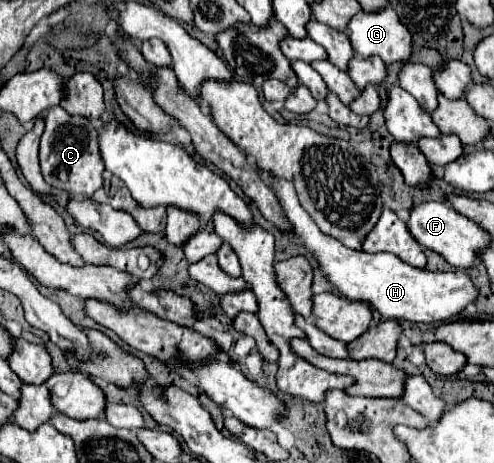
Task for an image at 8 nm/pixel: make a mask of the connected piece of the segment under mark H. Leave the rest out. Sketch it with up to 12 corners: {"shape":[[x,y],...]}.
{"shape":[[268,174],[322,276],[384,318],[444,322],[478,296],[464,270],[428,272],[322,234],[292,182]]}

